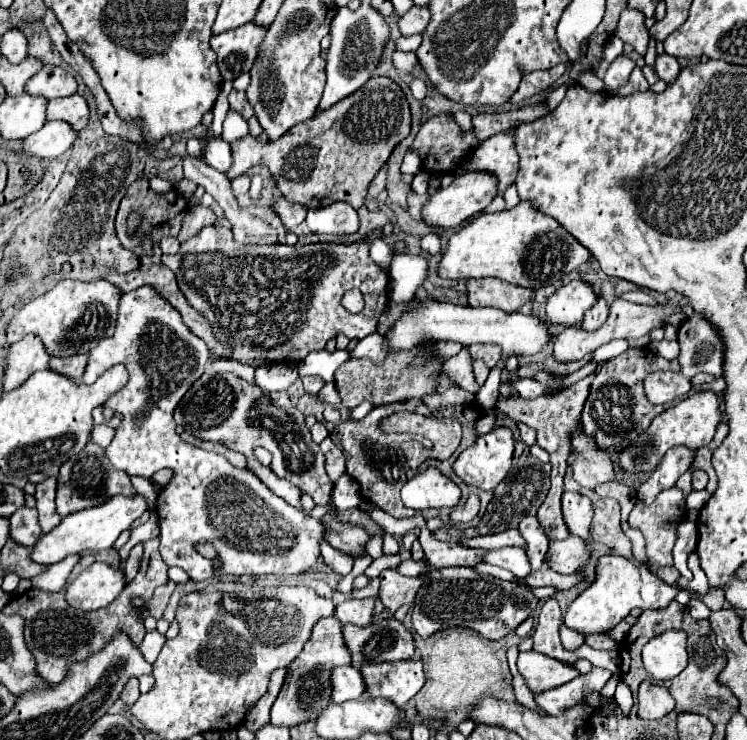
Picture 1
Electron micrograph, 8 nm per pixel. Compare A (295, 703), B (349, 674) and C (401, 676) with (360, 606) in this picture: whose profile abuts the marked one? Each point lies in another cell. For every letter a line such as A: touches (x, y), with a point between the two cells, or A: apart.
A: touches (338, 619)
B: apart
C: apart

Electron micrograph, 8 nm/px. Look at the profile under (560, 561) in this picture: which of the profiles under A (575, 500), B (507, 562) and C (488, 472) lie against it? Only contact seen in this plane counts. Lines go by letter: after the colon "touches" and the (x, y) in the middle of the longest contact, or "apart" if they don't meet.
A: touches (579, 537)
B: apart
C: apart

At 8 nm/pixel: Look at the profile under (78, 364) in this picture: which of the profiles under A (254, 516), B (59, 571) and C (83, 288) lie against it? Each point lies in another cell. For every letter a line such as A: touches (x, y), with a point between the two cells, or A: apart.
A: touches (85, 367)
B: apart
C: touches (69, 356)

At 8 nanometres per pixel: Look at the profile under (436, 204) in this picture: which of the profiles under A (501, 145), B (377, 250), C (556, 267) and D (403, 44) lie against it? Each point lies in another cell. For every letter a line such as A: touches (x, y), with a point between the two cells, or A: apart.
A: touches (487, 173)
B: apart
C: touches (473, 216)
D: apart

